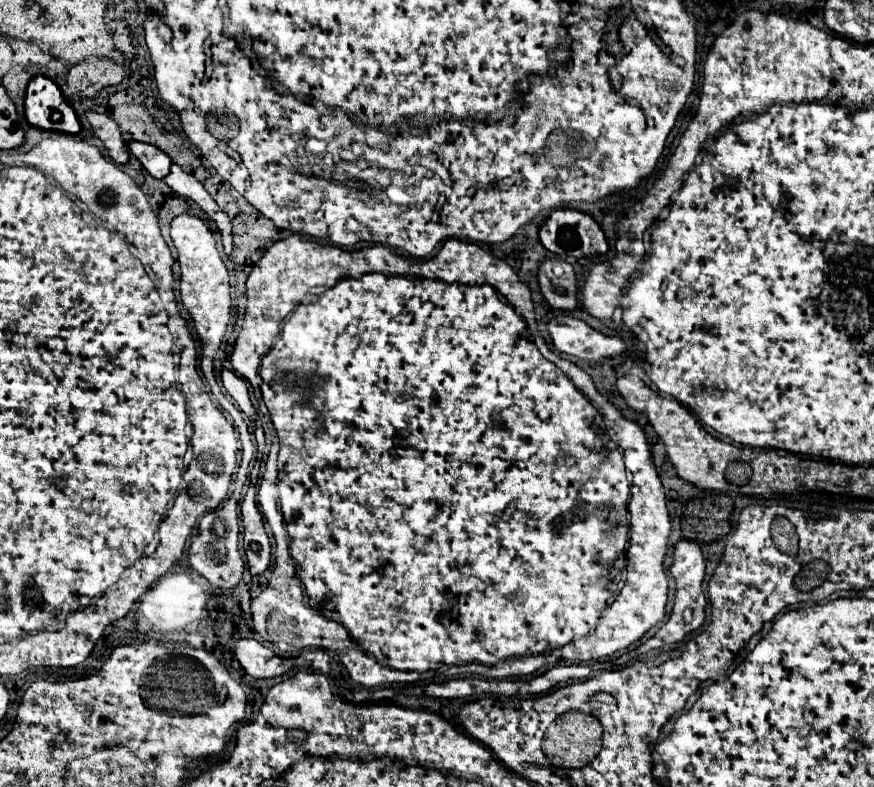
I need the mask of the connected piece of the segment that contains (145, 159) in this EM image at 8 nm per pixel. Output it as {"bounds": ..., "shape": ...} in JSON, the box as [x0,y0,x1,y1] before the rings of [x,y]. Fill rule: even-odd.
{"bounds":[128,142,170,178],"shape":[[[128,142],[128,150],[142,162],[142,166],[154,176],[154,178],[164,178],[170,168],[170,158],[154,144],[144,144],[144,142]]]}

